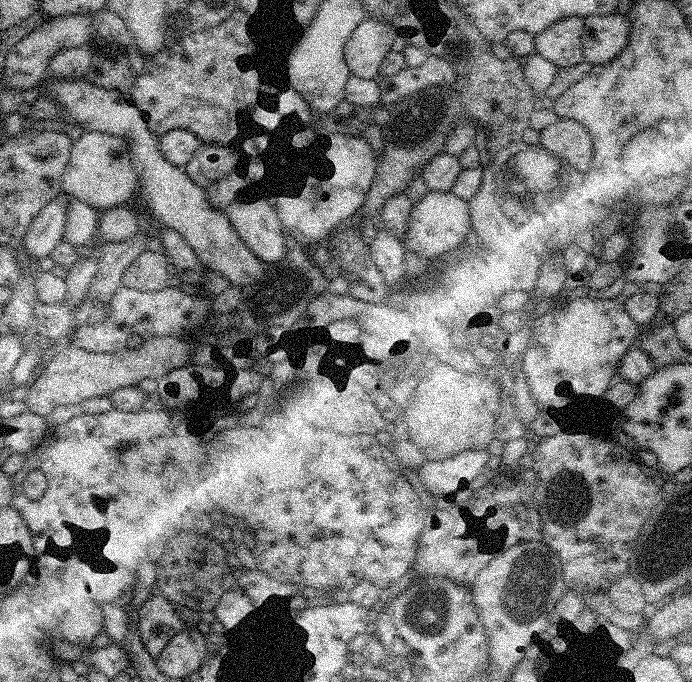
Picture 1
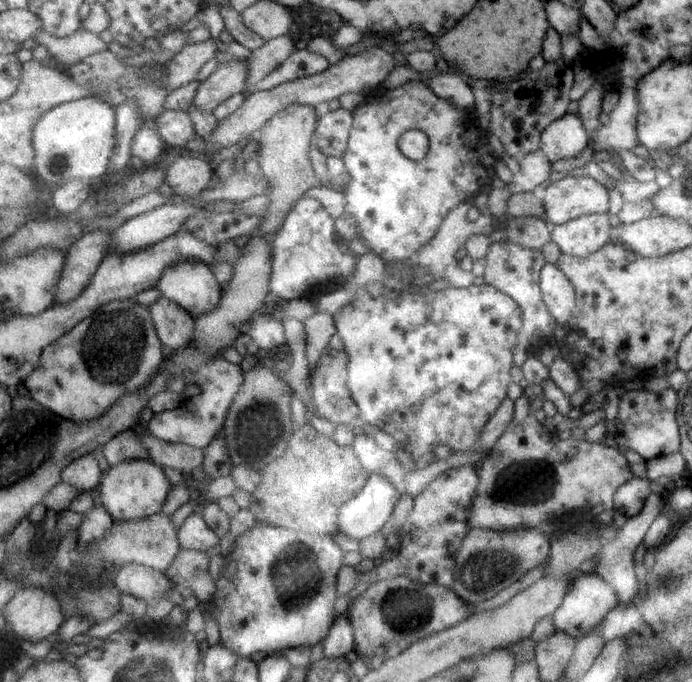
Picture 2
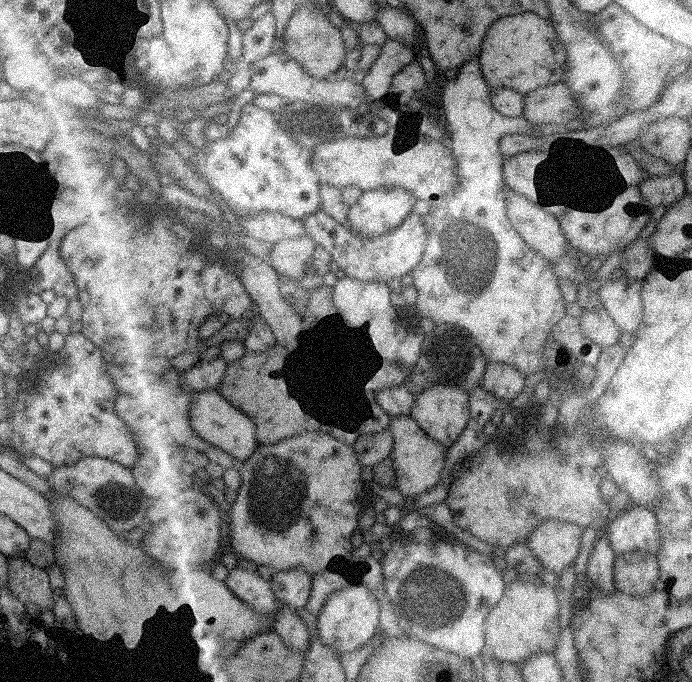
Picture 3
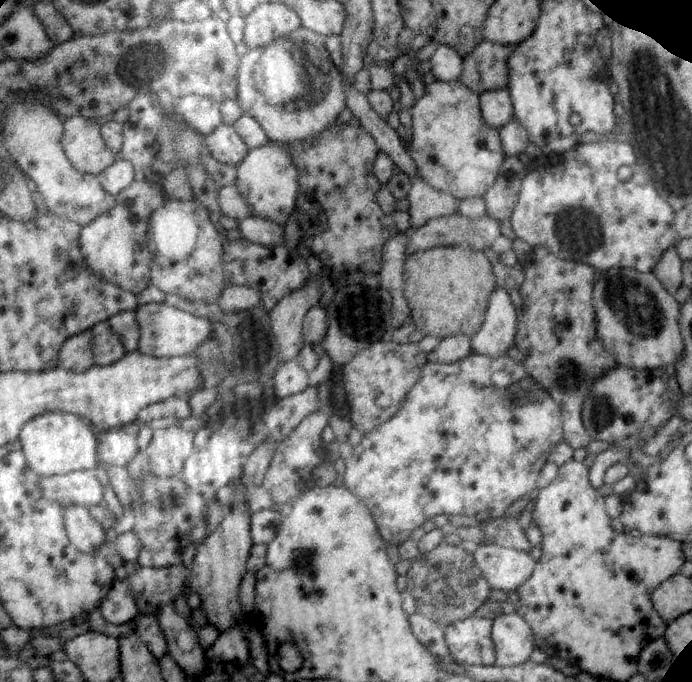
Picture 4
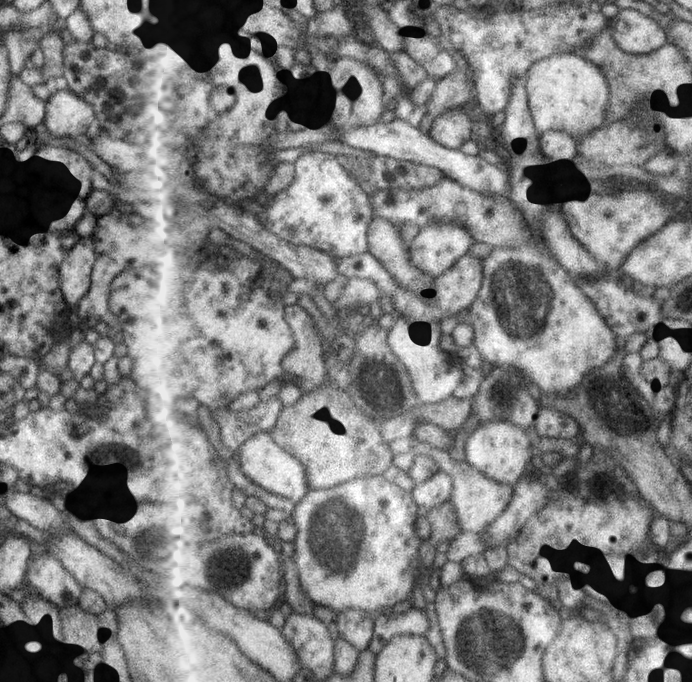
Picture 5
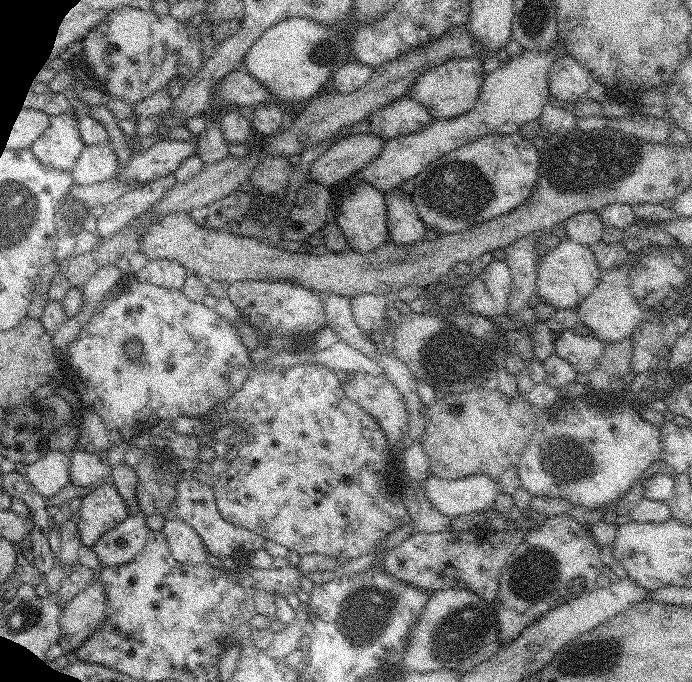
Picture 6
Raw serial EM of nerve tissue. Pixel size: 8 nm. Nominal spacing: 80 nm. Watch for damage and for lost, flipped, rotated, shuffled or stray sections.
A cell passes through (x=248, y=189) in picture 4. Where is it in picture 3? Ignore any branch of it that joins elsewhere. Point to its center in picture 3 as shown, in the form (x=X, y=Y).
(x=443, y=411)

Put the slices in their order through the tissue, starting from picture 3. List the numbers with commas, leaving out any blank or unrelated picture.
3, 5, 2, 6, 1, 4

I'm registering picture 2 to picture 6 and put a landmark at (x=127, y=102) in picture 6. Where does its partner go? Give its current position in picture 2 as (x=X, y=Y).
(x=202, y=17)

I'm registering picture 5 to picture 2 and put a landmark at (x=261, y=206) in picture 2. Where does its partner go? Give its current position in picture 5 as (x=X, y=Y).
(x=374, y=161)

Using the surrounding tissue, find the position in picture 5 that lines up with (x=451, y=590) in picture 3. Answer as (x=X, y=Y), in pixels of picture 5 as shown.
(x=510, y=633)

